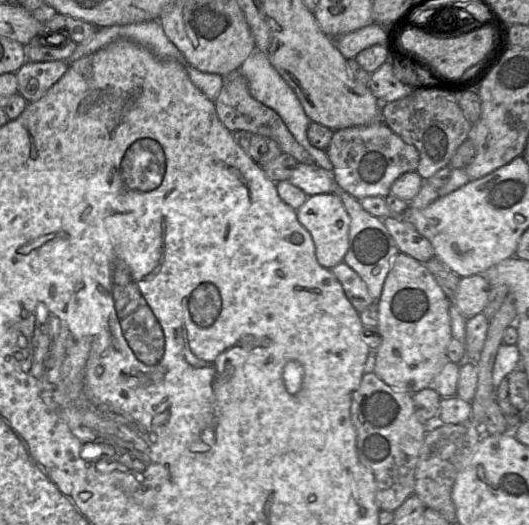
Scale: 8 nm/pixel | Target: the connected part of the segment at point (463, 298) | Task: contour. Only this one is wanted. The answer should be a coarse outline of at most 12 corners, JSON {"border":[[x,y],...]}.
{"border":[[481,275],[460,278],[455,304],[470,319],[491,289]]}

